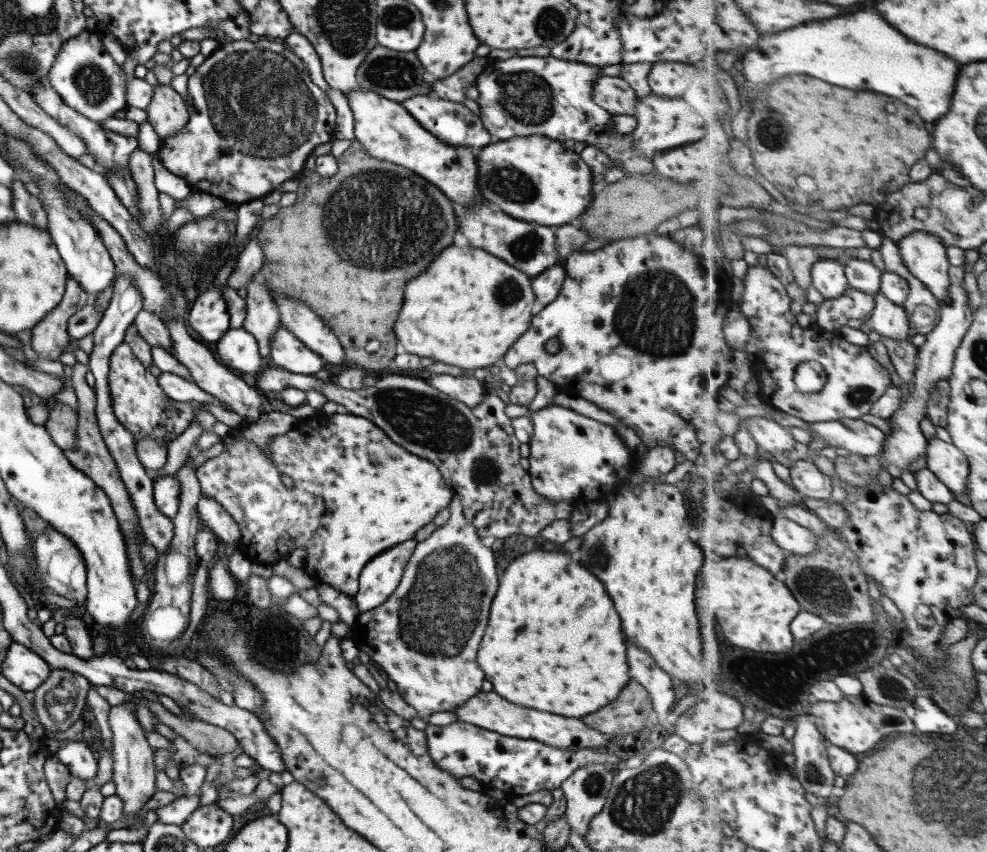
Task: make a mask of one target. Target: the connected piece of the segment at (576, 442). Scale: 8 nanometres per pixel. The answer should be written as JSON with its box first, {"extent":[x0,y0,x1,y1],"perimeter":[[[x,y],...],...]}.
{"extent":[527,405,639,505],"perimeter":[[[547,405],[530,413],[532,435],[529,439],[527,472],[530,484],[539,496],[549,502],[569,502],[577,505],[589,502],[605,502],[619,487],[627,483],[634,472],[639,457],[624,444],[609,425],[599,423],[584,415],[559,405]]]}

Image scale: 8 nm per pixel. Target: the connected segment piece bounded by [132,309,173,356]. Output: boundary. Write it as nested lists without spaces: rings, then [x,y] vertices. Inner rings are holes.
[[[141,309],[133,319],[133,326],[137,328],[137,332],[141,339],[151,347],[161,347],[166,349],[172,356],[169,332],[166,324],[155,313]]]

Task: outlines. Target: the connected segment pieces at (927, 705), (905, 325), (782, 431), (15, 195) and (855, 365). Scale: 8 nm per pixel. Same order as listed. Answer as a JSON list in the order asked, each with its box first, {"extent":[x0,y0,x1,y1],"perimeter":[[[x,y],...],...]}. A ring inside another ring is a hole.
[{"extent":[912,696,958,732],"perimeter":[[[919,696],[912,707],[912,720],[921,732],[957,732],[958,721],[945,714],[933,700]]]},{"extent":[869,290,912,340],"perimeter":[[[881,290],[875,295],[876,305],[869,324],[871,328],[896,340],[904,340],[912,335],[909,318],[904,306],[890,301]]]},{"extent":[740,417,795,453],"perimeter":[[[749,417],[740,420],[747,424],[751,436],[755,438],[760,448],[769,453],[795,450],[795,438],[791,436],[791,429],[781,426],[777,420],[765,417]]]},{"extent":[11,178,47,231],"perimeter":[[[17,178],[11,182],[11,202],[17,221],[47,231],[47,214],[41,205],[41,201],[27,193],[23,186],[24,184],[19,182]]]},{"extent":[737,264,891,423],"perimeter":[[[759,264],[750,266],[744,273],[744,289],[741,304],[737,306],[745,318],[751,322],[753,336],[758,336],[760,344],[764,351],[759,352],[755,358],[750,360],[752,365],[753,376],[761,379],[764,385],[763,401],[766,404],[775,406],[779,411],[801,418],[809,423],[825,421],[853,419],[861,420],[865,414],[870,414],[872,405],[887,393],[891,385],[891,374],[883,367],[871,354],[867,347],[851,344],[838,331],[827,331],[820,327],[812,326],[805,328],[797,324],[795,314],[791,312],[792,298],[783,282],[768,270]],[[816,360],[825,368],[828,379],[825,387],[818,393],[801,392],[795,382],[795,373],[797,367],[805,361]]]}]

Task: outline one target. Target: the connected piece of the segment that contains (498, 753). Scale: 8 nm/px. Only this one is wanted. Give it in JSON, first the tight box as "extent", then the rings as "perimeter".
{"extent":[424,721,622,797],"perimeter":[[[460,721],[447,726],[427,724],[424,734],[427,752],[439,769],[449,772],[458,780],[462,776],[471,776],[480,784],[499,788],[509,797],[559,788],[561,782],[571,773],[587,764],[617,768],[622,763],[612,751],[591,748],[583,748],[575,752],[567,749],[559,750],[536,740],[502,736],[497,732],[490,732],[488,729]]]}

